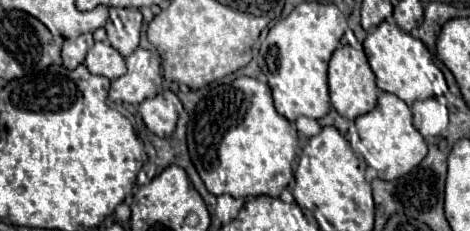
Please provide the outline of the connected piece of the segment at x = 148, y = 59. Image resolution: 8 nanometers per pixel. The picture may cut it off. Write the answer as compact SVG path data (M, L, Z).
M136 48L126 58L128 72L110 86L110 98L120 104L140 104L146 98L154 98L162 84L160 56L144 48Z

